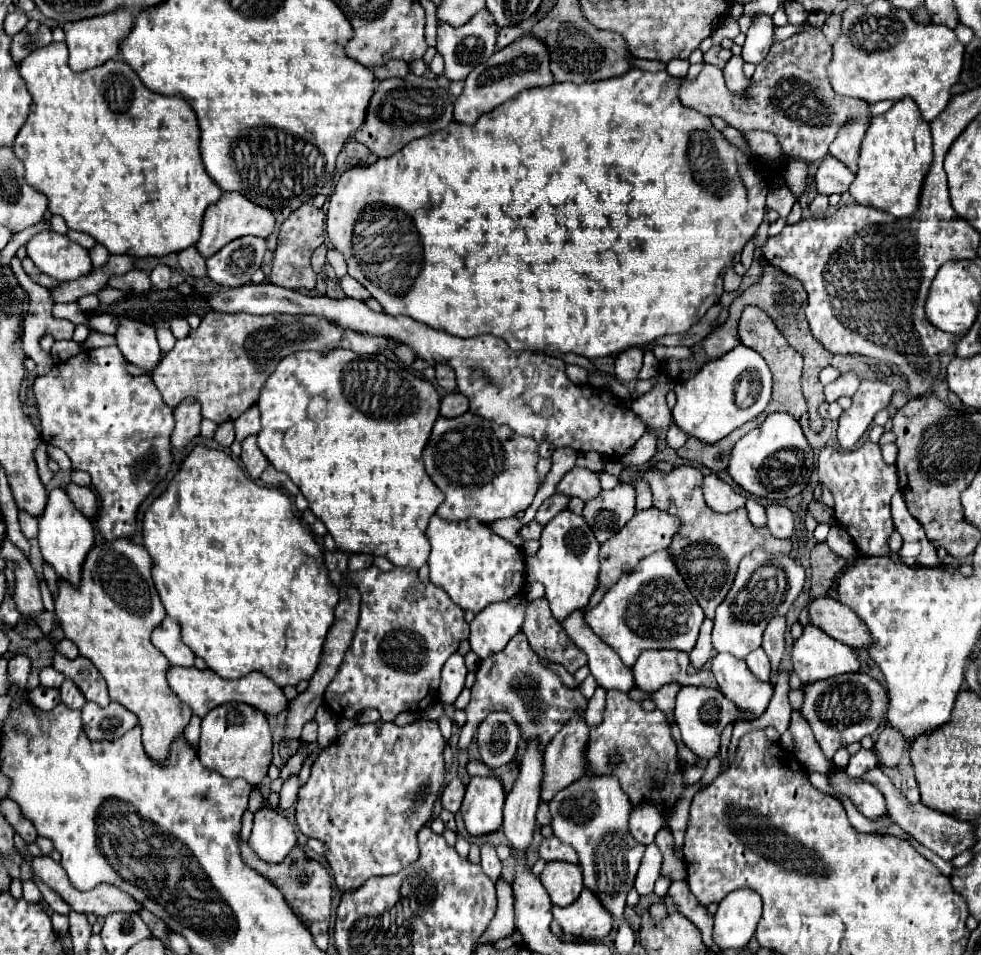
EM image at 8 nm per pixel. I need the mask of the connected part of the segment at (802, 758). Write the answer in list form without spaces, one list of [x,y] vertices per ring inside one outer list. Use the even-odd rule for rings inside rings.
[[[793,711],[789,731],[795,741],[795,755],[797,761],[805,767],[805,771],[817,771],[823,775],[829,775],[833,771],[833,759],[825,759],[819,743],[813,737],[813,731],[809,729],[809,723],[803,719],[799,711]]]

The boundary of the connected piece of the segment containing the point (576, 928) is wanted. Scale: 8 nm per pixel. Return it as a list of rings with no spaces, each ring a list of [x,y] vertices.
[[[583,887],[581,895],[569,907],[555,907],[553,917],[561,923],[563,933],[585,937],[585,939],[601,939],[611,933],[613,917],[609,911],[597,903],[597,895]]]

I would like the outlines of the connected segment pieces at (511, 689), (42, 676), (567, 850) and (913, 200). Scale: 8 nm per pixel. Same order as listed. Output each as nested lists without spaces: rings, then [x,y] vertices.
[[[519,631],[501,653],[495,653],[479,663],[477,681],[471,689],[471,701],[465,707],[467,723],[461,729],[459,749],[467,747],[467,741],[471,741],[477,727],[489,713],[507,711],[519,725],[523,741],[529,743],[529,739],[537,739],[537,743],[541,743],[541,751],[545,751],[545,743],[549,743],[549,739],[553,739],[553,735],[557,735],[557,731],[561,731],[573,715],[581,715],[585,709],[587,699],[583,693],[579,689],[565,687],[559,675],[529,647],[525,633]]]
[[[45,667],[45,669],[41,669],[41,673],[39,673],[39,681],[41,681],[41,685],[43,687],[59,687],[61,683],[63,683],[63,675],[59,673],[59,671],[55,671],[53,667]]]
[[[557,837],[543,839],[543,843],[539,847],[539,855],[545,861],[569,861],[569,863],[577,863],[575,851],[571,847],[567,847],[567,843],[561,843]]]
[[[909,97],[899,99],[887,113],[871,119],[861,145],[859,171],[855,181],[849,185],[849,193],[859,205],[875,207],[893,213],[895,217],[911,215],[919,207],[923,179],[929,171],[933,155],[931,145],[929,123],[921,117],[915,101]]]

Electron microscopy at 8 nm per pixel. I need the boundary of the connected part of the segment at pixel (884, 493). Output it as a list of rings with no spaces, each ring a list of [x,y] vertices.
[[[865,441],[861,447],[845,451],[835,447],[823,447],[817,459],[819,479],[835,499],[835,517],[847,529],[853,543],[863,555],[889,555],[887,539],[893,533],[891,521],[891,497],[899,491],[899,479],[895,465],[887,465],[881,455],[881,447],[873,441]]]

